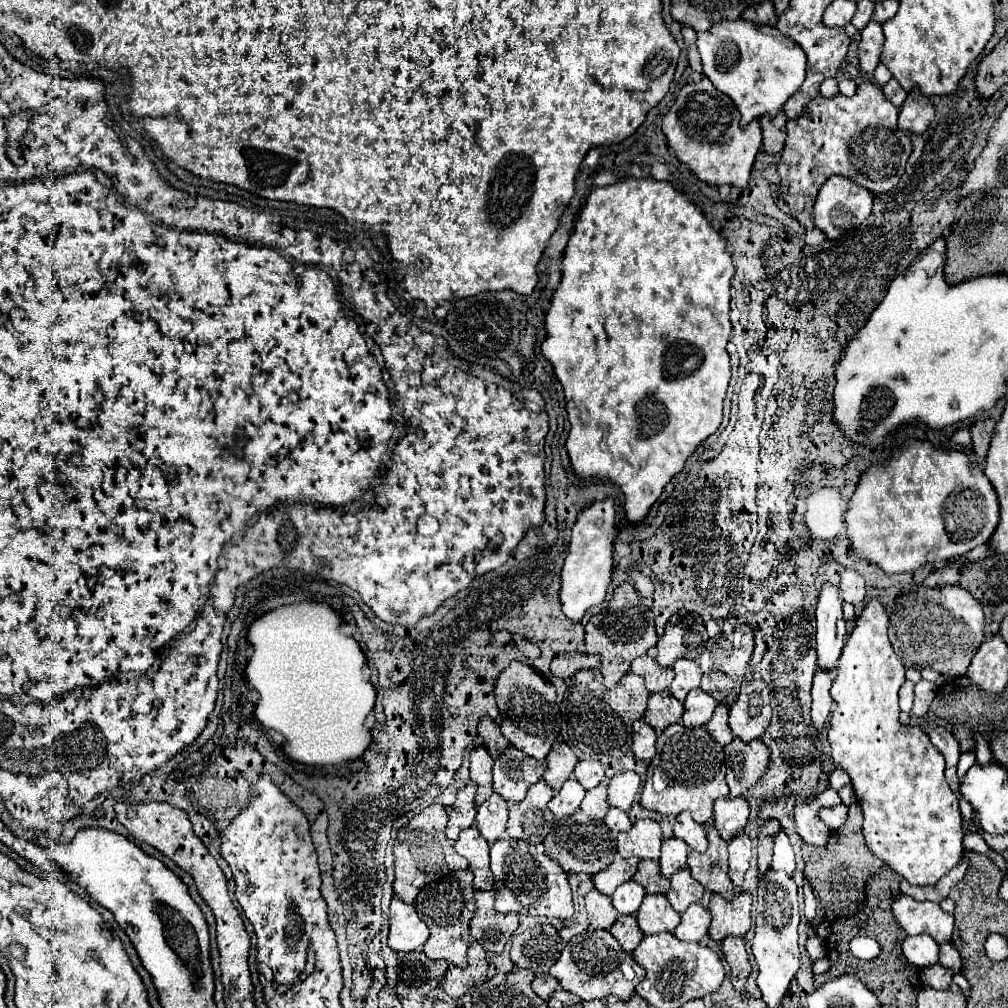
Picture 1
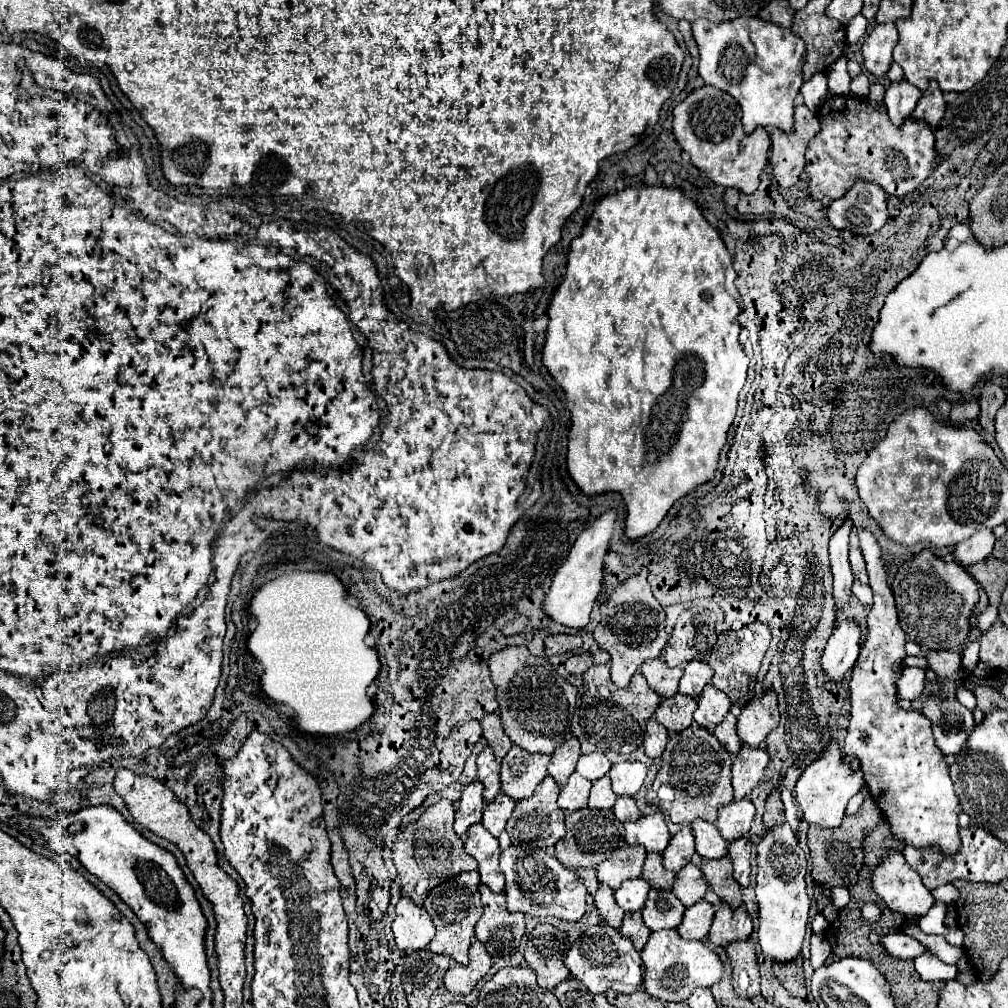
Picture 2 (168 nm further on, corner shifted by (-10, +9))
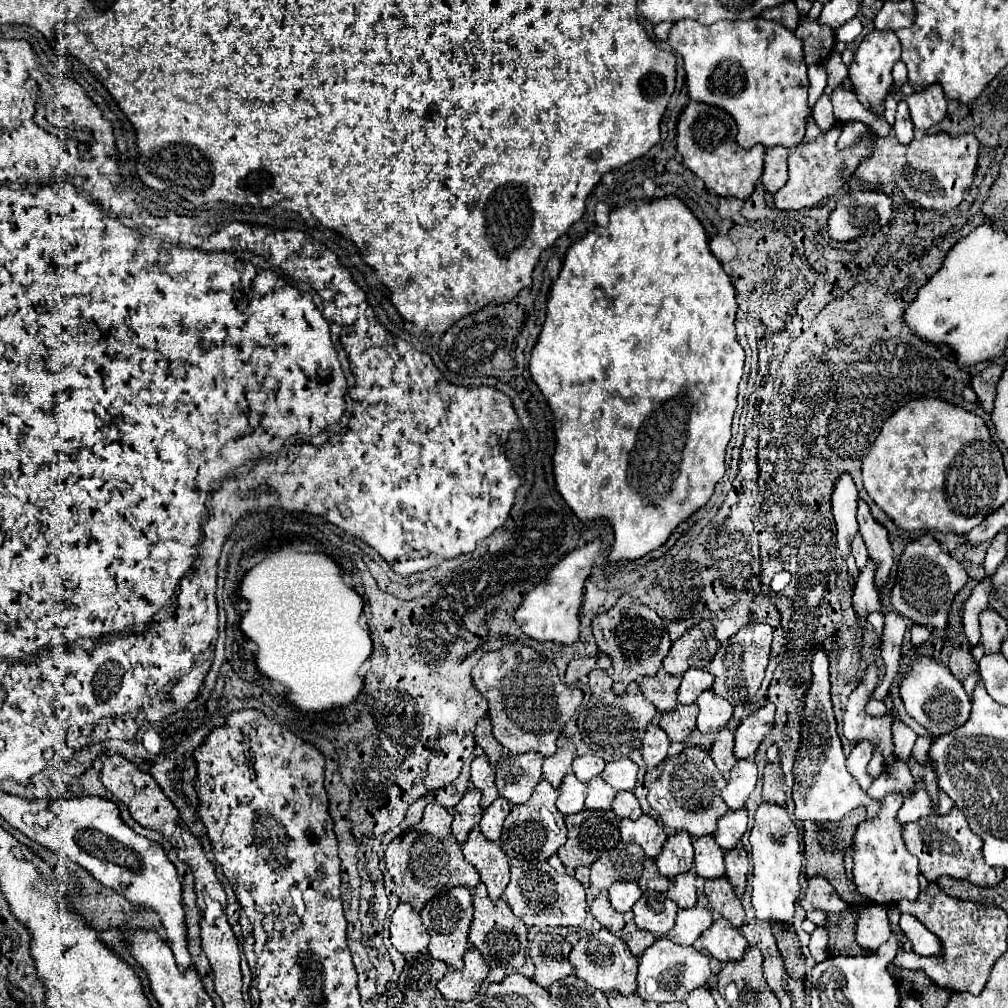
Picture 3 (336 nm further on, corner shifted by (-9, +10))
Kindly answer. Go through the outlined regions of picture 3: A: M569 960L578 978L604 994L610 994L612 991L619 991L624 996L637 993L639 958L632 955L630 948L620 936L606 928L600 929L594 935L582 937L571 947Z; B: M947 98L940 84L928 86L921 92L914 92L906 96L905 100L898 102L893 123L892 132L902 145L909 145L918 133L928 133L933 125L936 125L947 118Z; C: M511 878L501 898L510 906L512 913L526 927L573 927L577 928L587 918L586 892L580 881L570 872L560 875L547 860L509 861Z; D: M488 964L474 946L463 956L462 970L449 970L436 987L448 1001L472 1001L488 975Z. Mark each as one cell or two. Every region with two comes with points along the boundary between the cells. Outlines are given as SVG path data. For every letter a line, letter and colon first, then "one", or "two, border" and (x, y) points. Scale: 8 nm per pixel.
A: one
B: two, border (906, 100), (911, 123), (917, 131)
C: one
D: one

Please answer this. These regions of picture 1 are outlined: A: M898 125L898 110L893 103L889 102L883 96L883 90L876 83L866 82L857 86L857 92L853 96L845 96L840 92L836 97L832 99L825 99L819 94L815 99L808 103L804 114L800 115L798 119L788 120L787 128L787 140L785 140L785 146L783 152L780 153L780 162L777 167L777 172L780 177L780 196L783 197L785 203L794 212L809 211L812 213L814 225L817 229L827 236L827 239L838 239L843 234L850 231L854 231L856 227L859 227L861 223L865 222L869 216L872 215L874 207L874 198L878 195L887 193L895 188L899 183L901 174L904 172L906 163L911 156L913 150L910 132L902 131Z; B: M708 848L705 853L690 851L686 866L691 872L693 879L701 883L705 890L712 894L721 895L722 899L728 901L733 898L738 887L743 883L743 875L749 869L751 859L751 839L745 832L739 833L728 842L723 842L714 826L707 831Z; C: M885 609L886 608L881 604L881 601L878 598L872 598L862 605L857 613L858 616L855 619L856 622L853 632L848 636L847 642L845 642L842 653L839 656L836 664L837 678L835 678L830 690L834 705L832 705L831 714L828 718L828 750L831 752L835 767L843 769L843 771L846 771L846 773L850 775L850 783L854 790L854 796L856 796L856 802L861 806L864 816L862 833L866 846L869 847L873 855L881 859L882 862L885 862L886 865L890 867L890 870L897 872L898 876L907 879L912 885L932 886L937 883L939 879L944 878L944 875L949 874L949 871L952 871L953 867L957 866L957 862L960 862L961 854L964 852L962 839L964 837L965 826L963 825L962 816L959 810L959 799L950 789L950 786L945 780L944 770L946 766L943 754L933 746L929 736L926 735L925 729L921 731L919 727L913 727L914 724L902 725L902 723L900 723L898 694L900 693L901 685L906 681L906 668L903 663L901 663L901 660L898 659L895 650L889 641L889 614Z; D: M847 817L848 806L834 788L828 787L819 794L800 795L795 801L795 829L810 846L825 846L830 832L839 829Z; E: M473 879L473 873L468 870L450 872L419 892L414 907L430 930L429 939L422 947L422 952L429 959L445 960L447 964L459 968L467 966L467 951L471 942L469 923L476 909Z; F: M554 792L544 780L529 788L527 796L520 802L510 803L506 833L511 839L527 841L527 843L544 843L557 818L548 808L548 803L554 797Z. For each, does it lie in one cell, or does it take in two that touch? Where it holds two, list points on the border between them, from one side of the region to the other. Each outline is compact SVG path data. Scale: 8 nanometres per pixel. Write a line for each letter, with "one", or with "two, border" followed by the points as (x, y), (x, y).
A: two, border (874, 197), (857, 182), (839, 175), (832, 175), (820, 187), (811, 212)
B: two, border (728, 842), (726, 846), (727, 874), (736, 889)
C: one
D: two, border (842, 802), (824, 807), (818, 813), (818, 817), (830, 831)
E: one
F: one

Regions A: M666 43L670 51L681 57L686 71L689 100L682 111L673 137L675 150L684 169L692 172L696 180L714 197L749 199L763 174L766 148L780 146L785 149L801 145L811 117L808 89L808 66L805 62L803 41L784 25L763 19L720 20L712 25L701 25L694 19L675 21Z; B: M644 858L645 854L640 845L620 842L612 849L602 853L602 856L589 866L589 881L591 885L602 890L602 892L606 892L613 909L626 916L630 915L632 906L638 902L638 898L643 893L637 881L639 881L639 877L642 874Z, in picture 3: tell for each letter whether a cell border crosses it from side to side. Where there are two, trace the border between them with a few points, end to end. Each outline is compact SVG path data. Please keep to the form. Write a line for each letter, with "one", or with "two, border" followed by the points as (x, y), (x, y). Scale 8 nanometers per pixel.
A: two, border (688, 101), (723, 109), (736, 126), (734, 141), (743, 149), (755, 144), (765, 148)
B: two, border (636, 882), (618, 880), (606, 891)

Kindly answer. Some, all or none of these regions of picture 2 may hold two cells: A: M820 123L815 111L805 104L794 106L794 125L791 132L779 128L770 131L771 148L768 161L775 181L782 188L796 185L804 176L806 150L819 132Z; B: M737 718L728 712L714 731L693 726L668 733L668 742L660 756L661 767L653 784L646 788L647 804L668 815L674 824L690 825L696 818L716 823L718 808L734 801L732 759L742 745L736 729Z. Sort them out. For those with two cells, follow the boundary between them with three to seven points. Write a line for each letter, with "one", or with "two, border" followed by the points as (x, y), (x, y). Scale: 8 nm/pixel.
A: one
B: two, border (714, 731), (713, 733), (718, 741), (732, 757)

